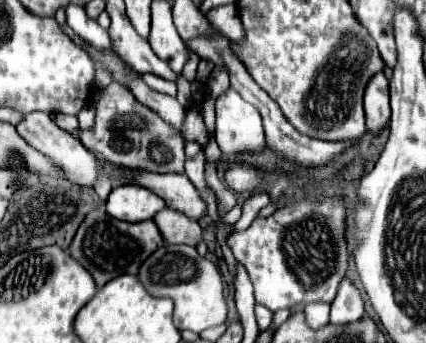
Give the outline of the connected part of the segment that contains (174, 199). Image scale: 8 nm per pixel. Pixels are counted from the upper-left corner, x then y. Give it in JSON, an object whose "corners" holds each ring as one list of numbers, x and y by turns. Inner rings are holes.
{"corners":[[142,171,142,175,144,183,136,185,160,195,170,209,176,209,196,221,206,215,208,205,186,175,152,175,148,171]]}

